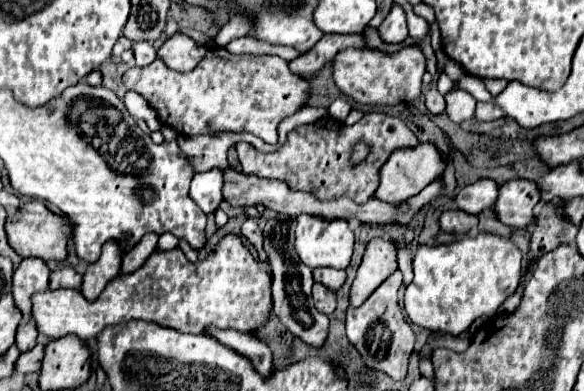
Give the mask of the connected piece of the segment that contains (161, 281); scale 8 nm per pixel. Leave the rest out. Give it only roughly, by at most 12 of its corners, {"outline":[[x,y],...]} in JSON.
{"outline":[[238,235],[206,259],[156,249],[96,301],[32,297],[50,339],[130,319],[182,333],[254,331],[272,273]]}

